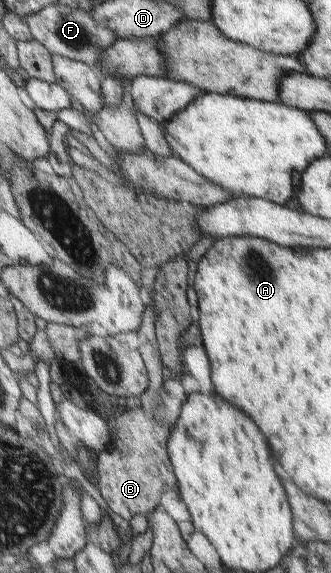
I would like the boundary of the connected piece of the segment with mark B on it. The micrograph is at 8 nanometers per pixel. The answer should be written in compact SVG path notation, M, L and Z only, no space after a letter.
M152 292L144 294L147 299L143 323L138 334L132 339L140 351L145 365L149 370L149 389L140 397L141 407L124 410L120 409L115 416L116 434L114 442L108 450L97 454L99 474L101 478L99 490L107 504L115 514L129 523L138 515L154 512L168 488L179 484L175 468L170 458L168 441L171 430L168 425L160 425L155 417L155 406L161 399L164 390L165 366L159 349L156 335L156 301L152 300Z

